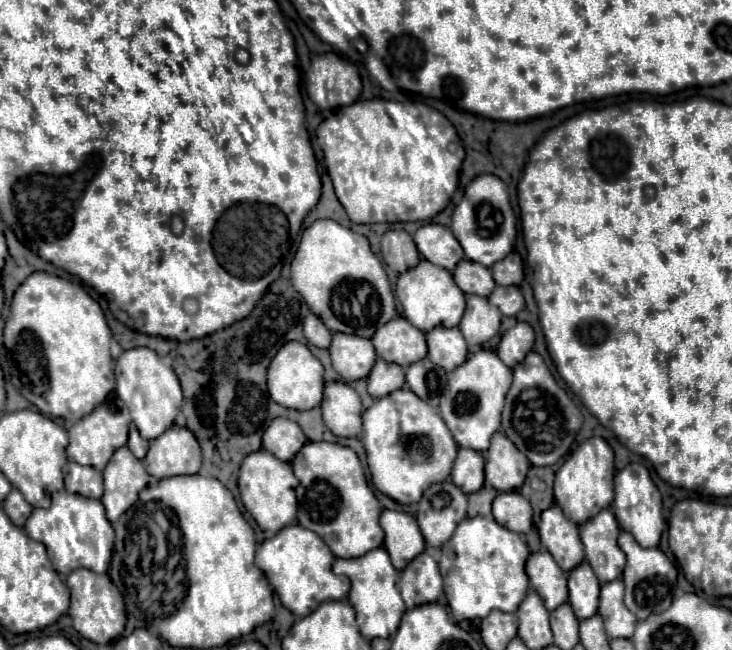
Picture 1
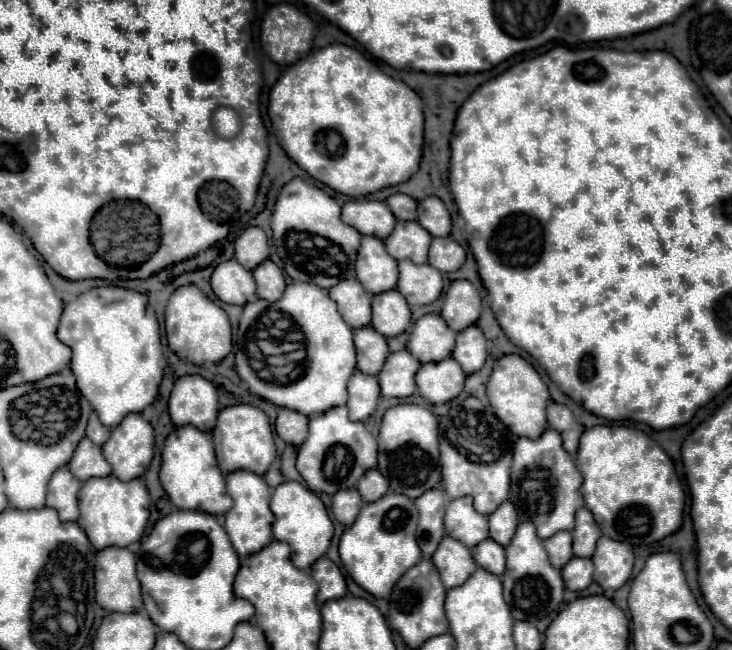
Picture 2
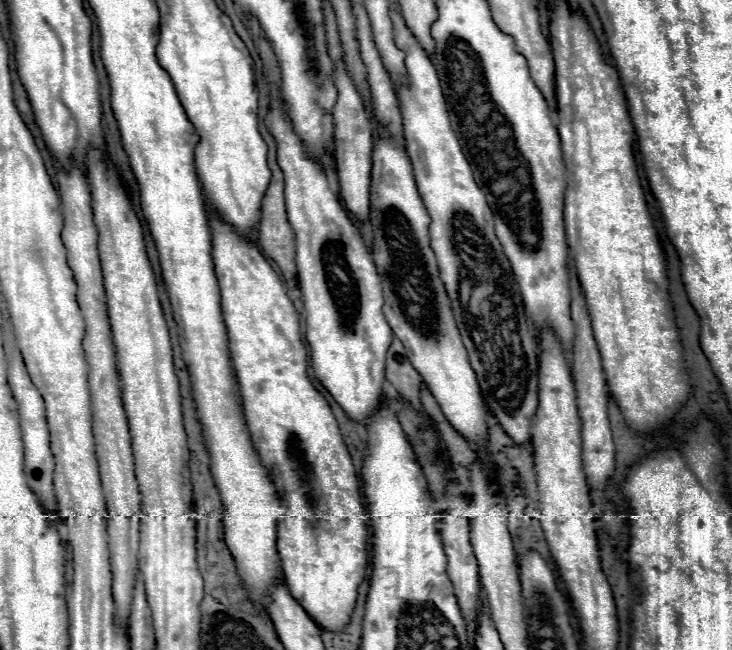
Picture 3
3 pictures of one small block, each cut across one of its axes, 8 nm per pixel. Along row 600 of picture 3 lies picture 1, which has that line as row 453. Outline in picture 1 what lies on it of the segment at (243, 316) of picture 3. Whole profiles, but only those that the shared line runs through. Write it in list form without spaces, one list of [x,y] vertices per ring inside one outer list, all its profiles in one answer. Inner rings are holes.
[[[308,442],[292,460],[292,468],[300,486],[298,524],[316,532],[338,558],[358,558],[368,550],[380,548],[384,532],[378,524],[380,502],[366,482],[364,468],[356,452],[348,446],[332,442]]]

